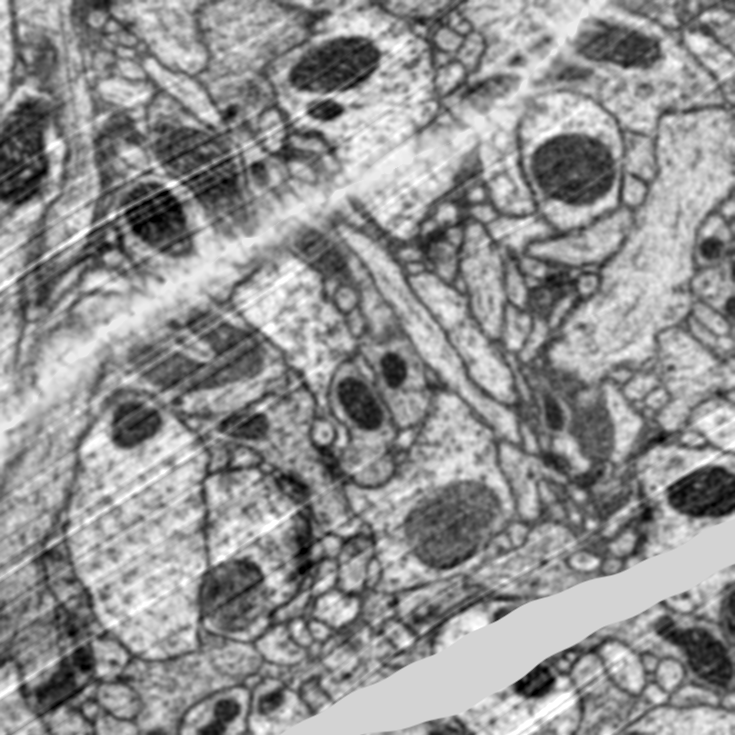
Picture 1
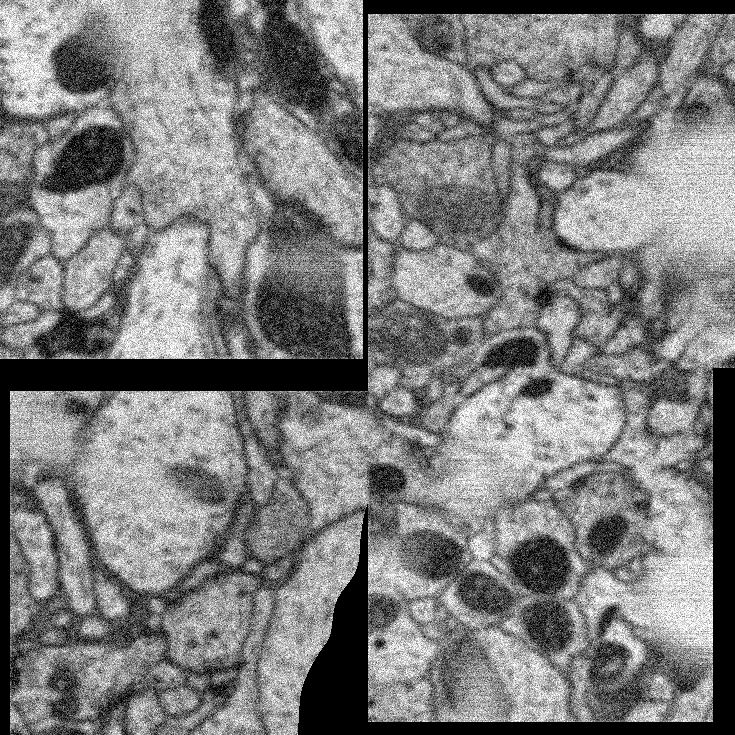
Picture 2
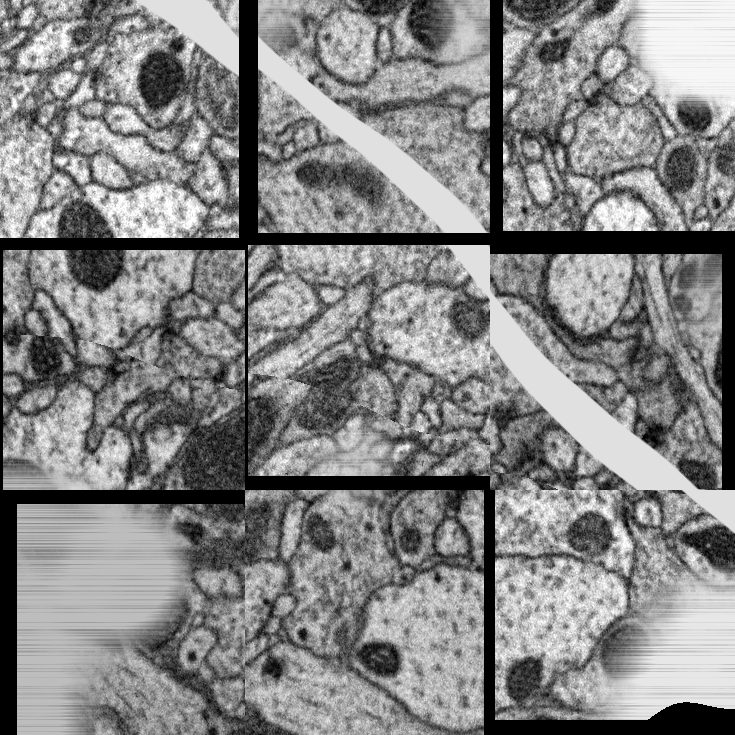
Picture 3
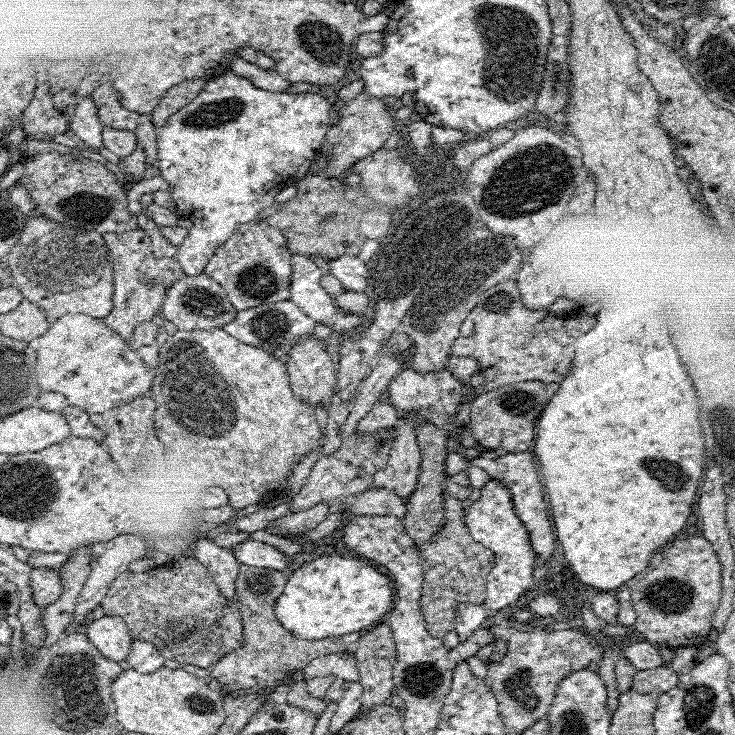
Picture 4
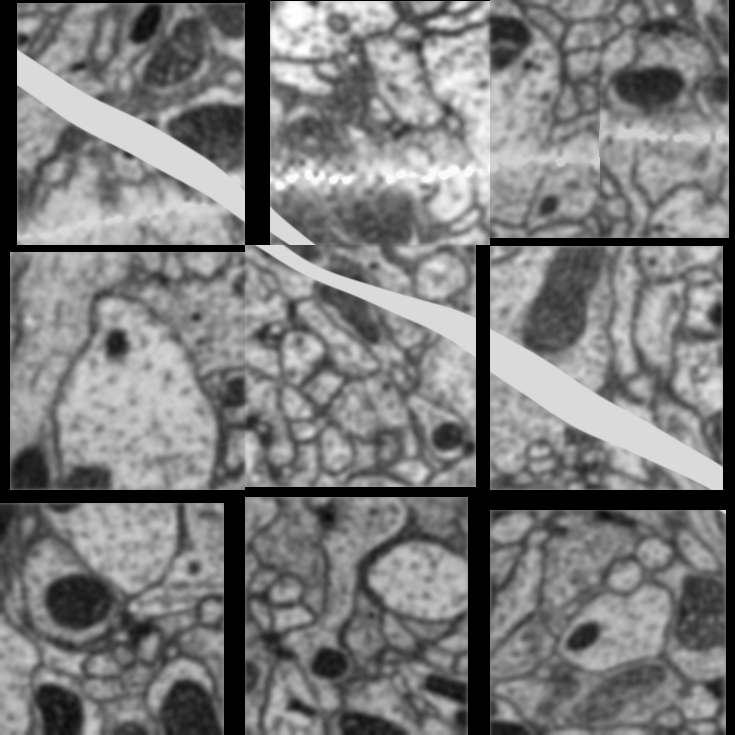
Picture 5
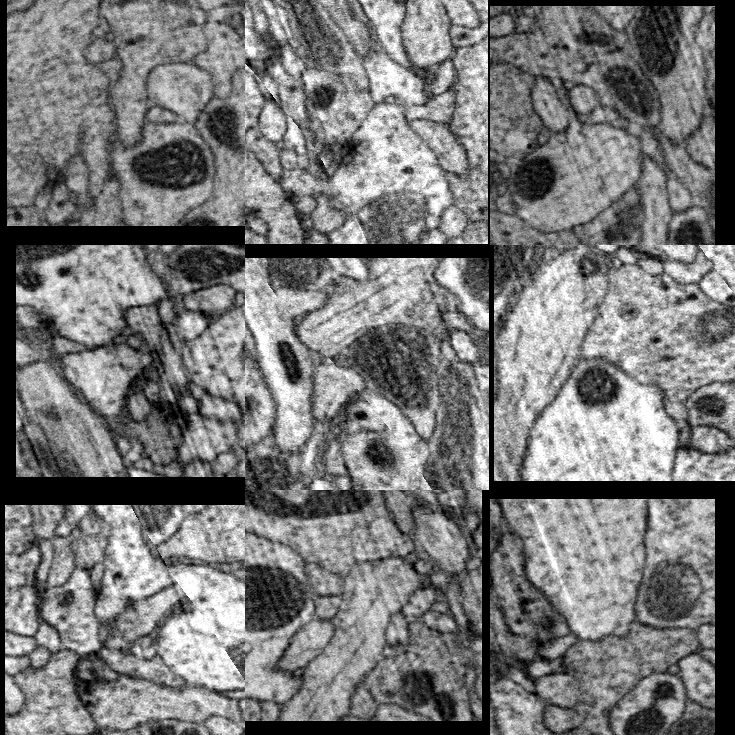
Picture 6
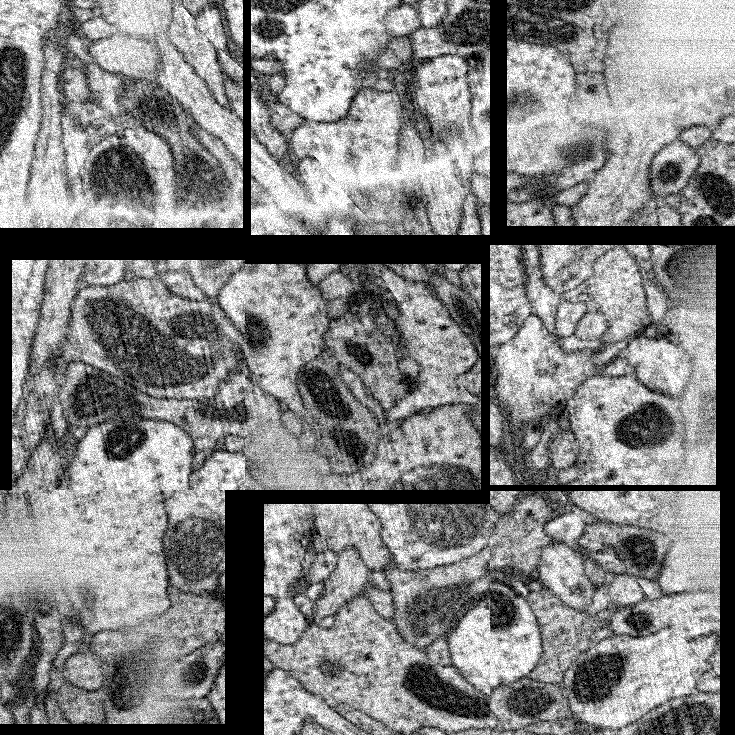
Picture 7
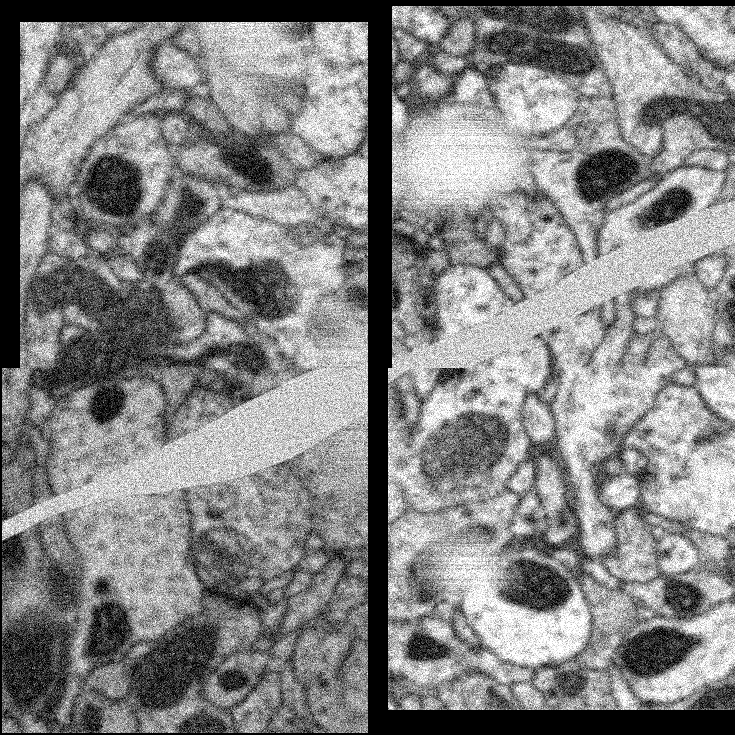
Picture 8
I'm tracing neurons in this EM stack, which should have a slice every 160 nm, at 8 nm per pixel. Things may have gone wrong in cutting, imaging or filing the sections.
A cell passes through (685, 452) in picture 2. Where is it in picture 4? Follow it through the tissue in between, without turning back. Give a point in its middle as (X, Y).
(364, 124)

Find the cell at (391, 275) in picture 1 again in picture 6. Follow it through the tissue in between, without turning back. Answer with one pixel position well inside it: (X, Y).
(389, 79)

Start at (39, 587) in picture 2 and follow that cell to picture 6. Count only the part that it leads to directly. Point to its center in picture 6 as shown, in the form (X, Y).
(695, 578)

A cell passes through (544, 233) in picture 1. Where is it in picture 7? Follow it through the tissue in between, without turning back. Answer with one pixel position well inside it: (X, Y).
(568, 158)

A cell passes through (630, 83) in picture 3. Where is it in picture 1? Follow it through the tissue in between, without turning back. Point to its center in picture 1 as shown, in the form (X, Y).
(625, 666)

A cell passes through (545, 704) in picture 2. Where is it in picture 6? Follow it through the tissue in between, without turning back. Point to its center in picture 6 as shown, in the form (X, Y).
(40, 102)

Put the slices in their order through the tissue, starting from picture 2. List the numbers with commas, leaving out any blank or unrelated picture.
2, 4, 5, 3, 6, 1, 7, 8

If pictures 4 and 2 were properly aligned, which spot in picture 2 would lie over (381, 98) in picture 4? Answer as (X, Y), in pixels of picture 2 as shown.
(676, 395)

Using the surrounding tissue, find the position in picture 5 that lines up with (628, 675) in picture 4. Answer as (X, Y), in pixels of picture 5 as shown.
(128, 677)

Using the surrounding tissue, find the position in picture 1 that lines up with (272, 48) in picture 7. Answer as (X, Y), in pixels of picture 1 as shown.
(328, 119)

